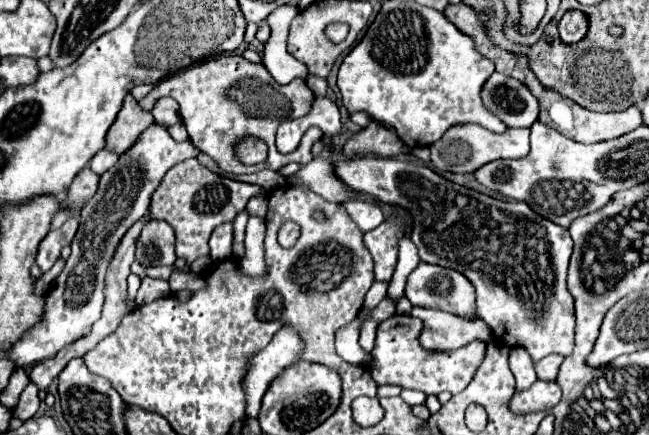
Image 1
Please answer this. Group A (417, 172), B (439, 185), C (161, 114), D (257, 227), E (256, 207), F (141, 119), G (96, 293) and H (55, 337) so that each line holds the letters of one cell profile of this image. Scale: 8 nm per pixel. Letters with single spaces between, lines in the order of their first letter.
A B
C
D
E
F
G H

